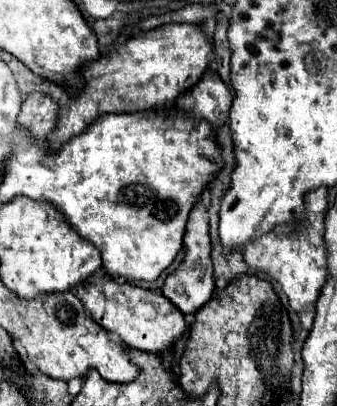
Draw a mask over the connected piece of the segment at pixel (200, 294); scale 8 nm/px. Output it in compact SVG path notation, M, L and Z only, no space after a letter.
M203 203L199 207L195 207L189 215L189 223L187 223L187 233L185 233L185 259L183 265L177 267L175 273L171 273L165 279L163 285L163 295L177 305L177 309L183 315L193 315L201 309L203 303L207 303L213 297L213 287L215 287L215 279L213 279L213 263L211 263L211 241L209 241L209 217L207 217L207 209L203 207Z

